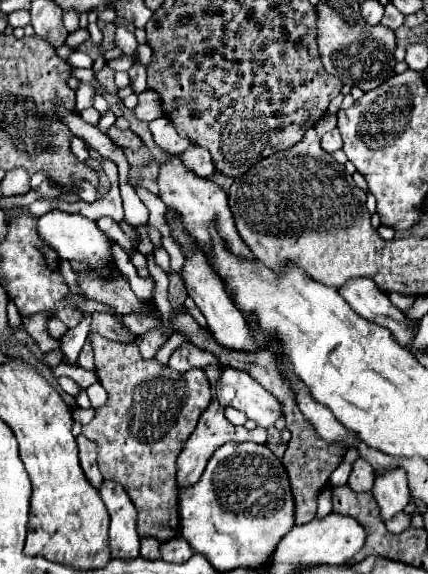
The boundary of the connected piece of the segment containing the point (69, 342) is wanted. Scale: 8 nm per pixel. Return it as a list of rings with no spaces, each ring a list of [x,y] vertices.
[[[91,313],[83,314],[83,319],[77,327],[69,329],[67,335],[61,339],[61,351],[67,355],[69,363],[73,363],[75,367],[79,365],[77,363],[77,357],[79,357],[79,351],[81,347],[85,345],[87,341],[87,335],[89,335],[89,327],[91,327]]]

